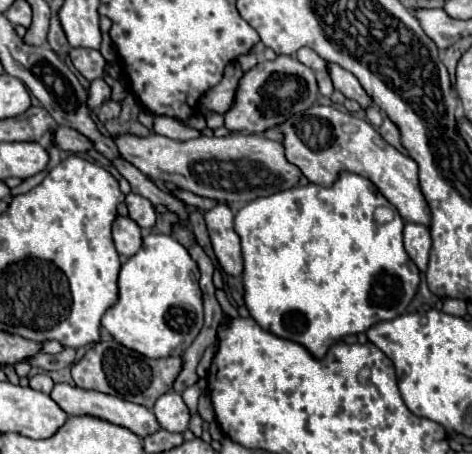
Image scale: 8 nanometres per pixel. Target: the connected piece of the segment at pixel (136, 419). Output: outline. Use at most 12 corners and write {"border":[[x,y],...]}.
{"border":[[54,385],[50,397],[68,415],[90,415],[138,437],[160,431],[142,405]]}

